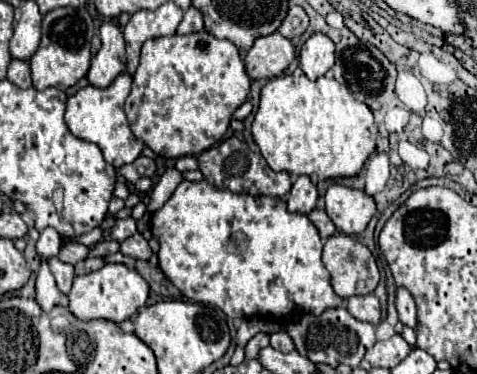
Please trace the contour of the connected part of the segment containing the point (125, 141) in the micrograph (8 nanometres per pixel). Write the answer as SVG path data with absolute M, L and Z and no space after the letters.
M124 72L108 88L88 86L78 90L74 96L68 98L68 106L66 106L66 126L70 128L70 132L82 140L98 144L104 154L104 160L114 168L134 162L144 148L144 142L132 134L124 112L124 102L130 94L130 84L132 84L132 76Z

